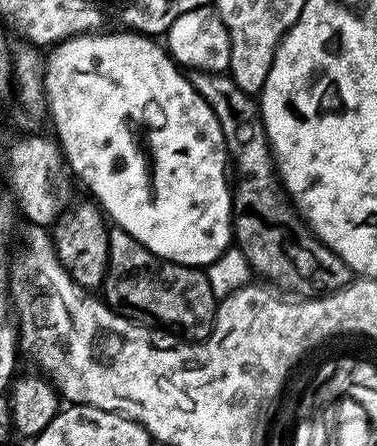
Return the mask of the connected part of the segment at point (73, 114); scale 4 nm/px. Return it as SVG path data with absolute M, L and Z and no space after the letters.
M103 30L91 32L85 36L73 36L67 40L61 40L49 49L50 56L48 52L44 60L44 75L46 78L46 110L48 120L54 123L55 133L53 132L53 135L62 149L68 168L71 168L82 179L83 186L95 196L91 197L96 201L98 207L117 227L132 234L132 238L136 238L136 242L148 246L148 250L152 250L152 254L156 254L160 258L184 266L205 269L207 265L216 262L227 248L231 247L234 239L232 184L231 181L226 181L228 153L226 139L220 130L220 122L216 118L212 106L208 106L208 102L204 102L204 98L200 98L198 91L191 86L189 75L174 63L169 51L157 39L143 36L140 32L118 31L122 32Z

